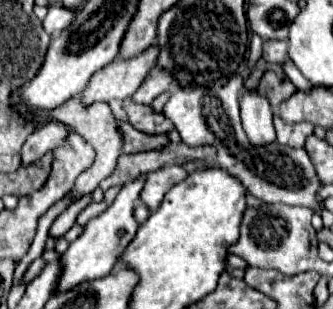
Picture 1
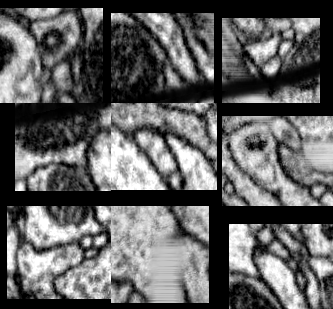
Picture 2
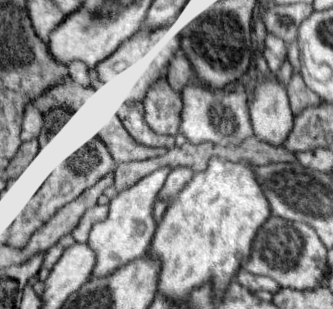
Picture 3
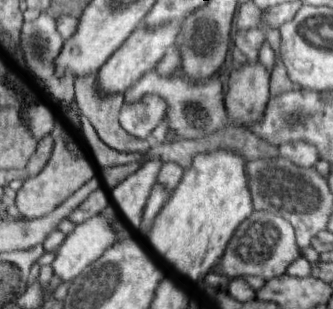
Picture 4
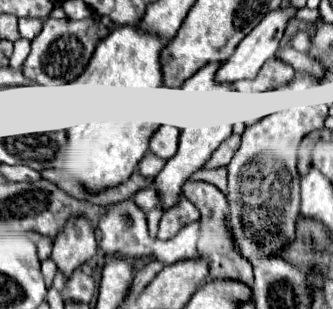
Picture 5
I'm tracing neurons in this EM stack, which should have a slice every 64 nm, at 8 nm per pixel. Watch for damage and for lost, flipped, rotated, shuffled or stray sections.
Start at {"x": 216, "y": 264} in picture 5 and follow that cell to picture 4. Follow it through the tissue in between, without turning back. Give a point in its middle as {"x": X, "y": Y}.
{"x": 103, "y": 111}

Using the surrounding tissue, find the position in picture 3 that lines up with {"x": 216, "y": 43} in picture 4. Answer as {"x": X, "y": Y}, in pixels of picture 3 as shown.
{"x": 235, "y": 45}

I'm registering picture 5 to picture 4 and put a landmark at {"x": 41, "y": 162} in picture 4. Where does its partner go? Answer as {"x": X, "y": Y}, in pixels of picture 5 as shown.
{"x": 304, "y": 143}

